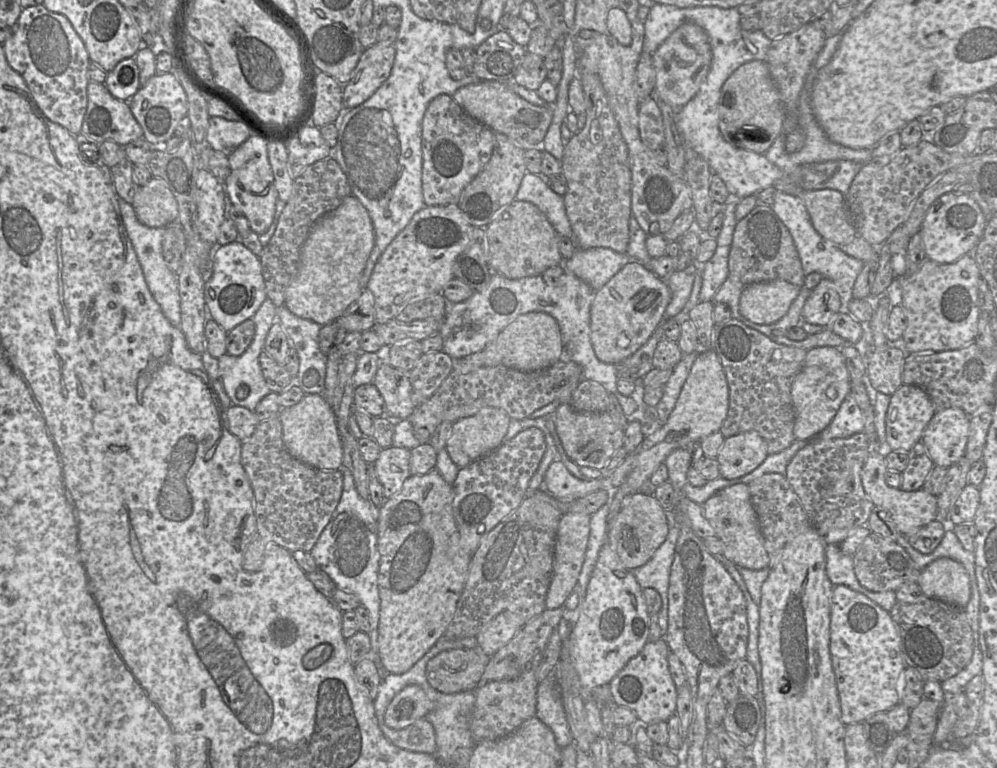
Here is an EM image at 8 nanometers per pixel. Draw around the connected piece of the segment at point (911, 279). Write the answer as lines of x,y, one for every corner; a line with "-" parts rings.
965,255
950,264
927,259
915,273
901,277
901,306
906,311
907,327
903,333
908,353
956,350
975,341
981,316
978,288
980,269
973,255

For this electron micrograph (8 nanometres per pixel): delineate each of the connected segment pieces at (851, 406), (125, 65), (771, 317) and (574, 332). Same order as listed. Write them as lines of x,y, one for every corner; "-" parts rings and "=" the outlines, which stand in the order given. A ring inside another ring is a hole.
851,392
845,397
831,423
819,433
819,438
847,438
864,431
865,412
=
135,58
120,61
107,73
104,84
115,98
129,103
129,100
141,87
=
784,280
749,284
741,292
739,311
756,324
775,323
788,312
800,289
=
490,268
490,282
480,291
474,293
465,301
447,304
447,312
444,316
444,323
439,331
443,340
442,351
452,359
459,359
472,353
483,350
491,344
499,333
519,315
528,312
545,312
551,315
558,323
562,343
564,346
564,358
577,363
581,367
579,382
594,380
604,386
606,391
617,393
615,379
617,378
615,364
601,362
595,355
590,338
590,311
595,297
594,289
579,279
573,273
565,271
554,283
546,283
541,275
524,277
520,279
508,279

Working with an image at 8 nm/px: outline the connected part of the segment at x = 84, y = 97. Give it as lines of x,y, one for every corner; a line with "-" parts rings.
42,4
23,8
17,21
9,29
3,50
9,66
23,79
43,115
73,135
81,133
88,104
87,86
90,82
88,68
91,61
84,42
67,17
48,10

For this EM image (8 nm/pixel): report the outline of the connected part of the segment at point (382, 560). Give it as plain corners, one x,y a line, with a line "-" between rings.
433,469
424,475
410,475
401,490
393,497
386,499
377,514
379,552
378,592
380,597
379,623
378,623
378,657
385,672
389,674
403,674
407,672
419,659
421,659
442,637
454,617
457,602
464,589
472,555
463,547
463,540
453,516
454,489
442,476

